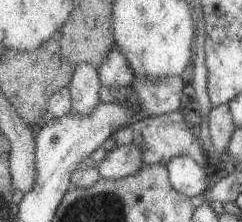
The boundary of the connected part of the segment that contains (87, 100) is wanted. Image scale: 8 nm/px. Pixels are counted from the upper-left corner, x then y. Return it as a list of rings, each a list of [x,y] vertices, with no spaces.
[[[80,63],[74,67],[69,91],[72,97],[71,112],[88,115],[100,103],[100,77],[96,68],[90,64]]]

